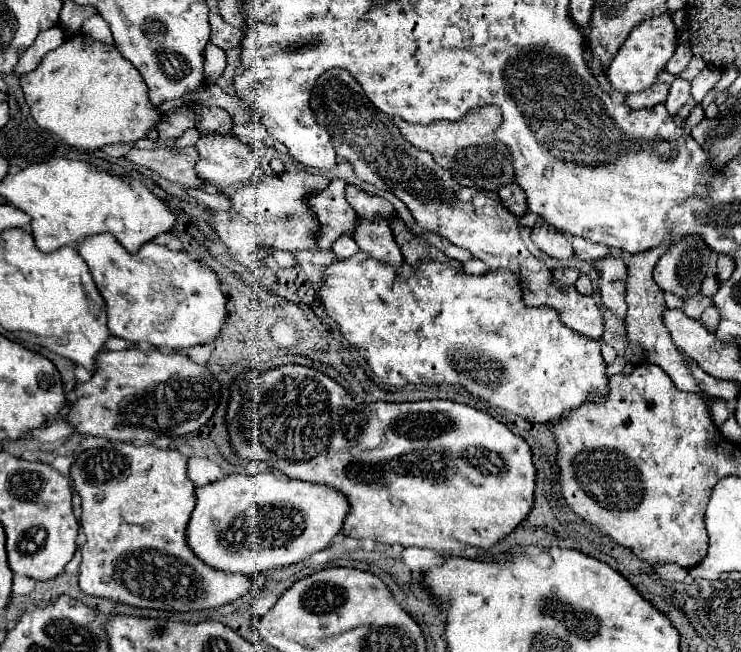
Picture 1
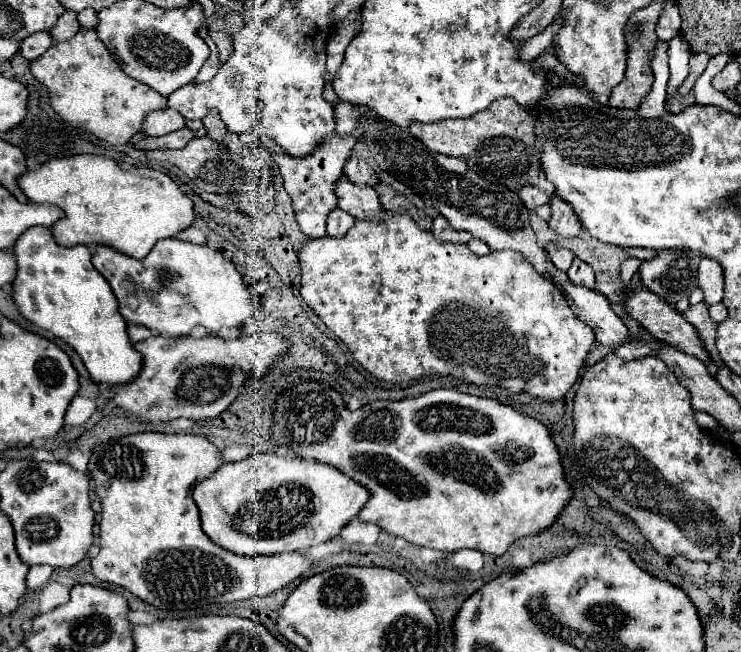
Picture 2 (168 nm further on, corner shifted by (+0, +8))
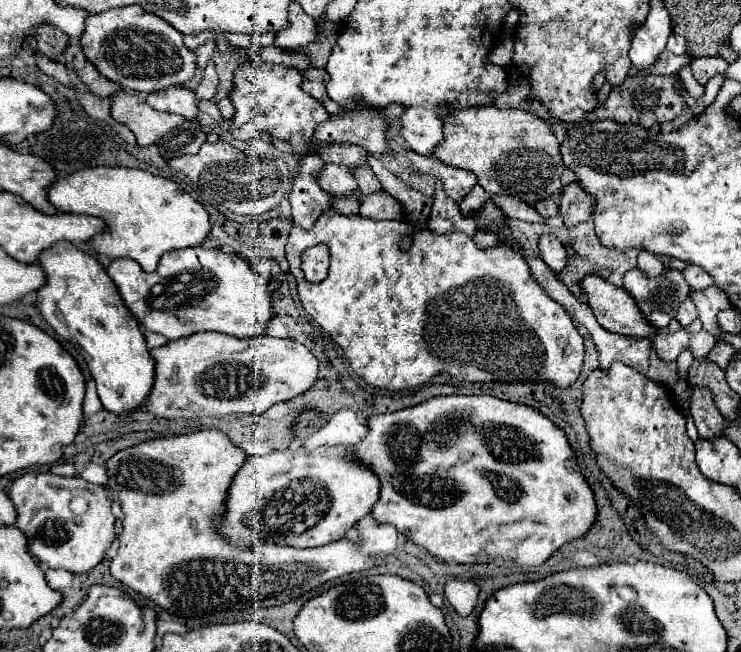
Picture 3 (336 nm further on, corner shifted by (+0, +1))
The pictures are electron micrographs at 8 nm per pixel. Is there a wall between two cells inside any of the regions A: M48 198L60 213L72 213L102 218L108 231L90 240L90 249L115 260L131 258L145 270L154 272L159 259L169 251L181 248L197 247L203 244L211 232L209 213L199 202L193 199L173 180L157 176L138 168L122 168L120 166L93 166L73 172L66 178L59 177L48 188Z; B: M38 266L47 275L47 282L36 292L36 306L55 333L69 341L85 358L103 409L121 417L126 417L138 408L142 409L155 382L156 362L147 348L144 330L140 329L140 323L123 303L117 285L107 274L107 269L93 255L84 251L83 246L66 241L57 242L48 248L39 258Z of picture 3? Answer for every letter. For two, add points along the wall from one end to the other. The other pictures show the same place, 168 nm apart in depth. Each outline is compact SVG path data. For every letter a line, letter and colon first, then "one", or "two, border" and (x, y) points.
A: one
B: one

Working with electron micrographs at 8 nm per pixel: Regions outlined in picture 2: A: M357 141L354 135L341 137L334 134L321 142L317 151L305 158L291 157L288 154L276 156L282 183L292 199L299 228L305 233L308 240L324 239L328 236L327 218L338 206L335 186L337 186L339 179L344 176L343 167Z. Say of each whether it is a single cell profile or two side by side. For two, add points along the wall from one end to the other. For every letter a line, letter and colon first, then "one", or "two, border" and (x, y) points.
A: one

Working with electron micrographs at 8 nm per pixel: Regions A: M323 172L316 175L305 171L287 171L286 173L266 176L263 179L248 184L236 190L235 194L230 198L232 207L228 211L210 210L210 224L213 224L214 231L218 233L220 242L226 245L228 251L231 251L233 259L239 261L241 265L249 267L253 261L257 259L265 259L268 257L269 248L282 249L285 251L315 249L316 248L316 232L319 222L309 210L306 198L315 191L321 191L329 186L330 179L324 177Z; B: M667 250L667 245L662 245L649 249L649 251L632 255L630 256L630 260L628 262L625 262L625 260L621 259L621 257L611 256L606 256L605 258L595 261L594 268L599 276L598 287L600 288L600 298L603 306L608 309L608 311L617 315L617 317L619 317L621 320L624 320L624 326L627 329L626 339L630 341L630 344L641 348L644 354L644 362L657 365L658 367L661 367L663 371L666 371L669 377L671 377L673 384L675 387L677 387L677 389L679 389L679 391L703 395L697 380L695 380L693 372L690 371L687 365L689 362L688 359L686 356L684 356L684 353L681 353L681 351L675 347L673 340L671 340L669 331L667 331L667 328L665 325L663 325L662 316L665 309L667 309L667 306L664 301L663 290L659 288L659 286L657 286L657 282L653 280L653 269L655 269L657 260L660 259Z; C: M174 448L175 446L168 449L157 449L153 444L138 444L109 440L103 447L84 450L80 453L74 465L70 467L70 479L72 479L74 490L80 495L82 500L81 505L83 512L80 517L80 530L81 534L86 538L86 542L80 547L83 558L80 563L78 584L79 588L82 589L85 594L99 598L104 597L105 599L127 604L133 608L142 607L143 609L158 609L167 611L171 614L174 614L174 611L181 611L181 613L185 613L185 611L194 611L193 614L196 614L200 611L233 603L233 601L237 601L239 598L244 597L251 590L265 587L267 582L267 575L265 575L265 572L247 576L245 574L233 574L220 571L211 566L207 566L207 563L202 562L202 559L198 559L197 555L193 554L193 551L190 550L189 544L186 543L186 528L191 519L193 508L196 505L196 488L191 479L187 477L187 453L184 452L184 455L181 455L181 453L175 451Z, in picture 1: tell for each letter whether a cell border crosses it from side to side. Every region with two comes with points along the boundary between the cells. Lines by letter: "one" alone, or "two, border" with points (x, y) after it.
A: one
B: two, border (626, 262), (625, 291), (624, 320)
C: one

